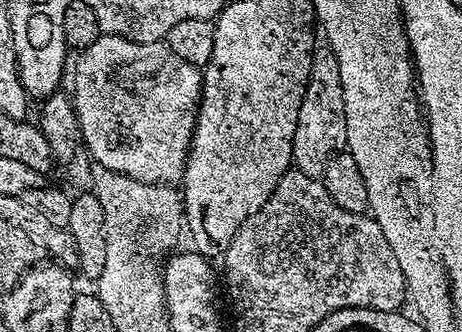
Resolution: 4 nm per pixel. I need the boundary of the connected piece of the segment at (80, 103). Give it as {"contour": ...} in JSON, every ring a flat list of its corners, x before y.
{"contour":[[100,35,97,42,93,42,91,48,82,49,79,65,75,68,75,113,79,115,79,135,88,152,97,163,111,174,128,177,137,180,141,184,152,186,175,186,183,179,183,172,187,169,187,149,191,146,191,134,195,131,195,114,199,111,199,97,203,94,203,74,196,65,181,62,167,49,166,43,158,44,134,44,120,36]]}

